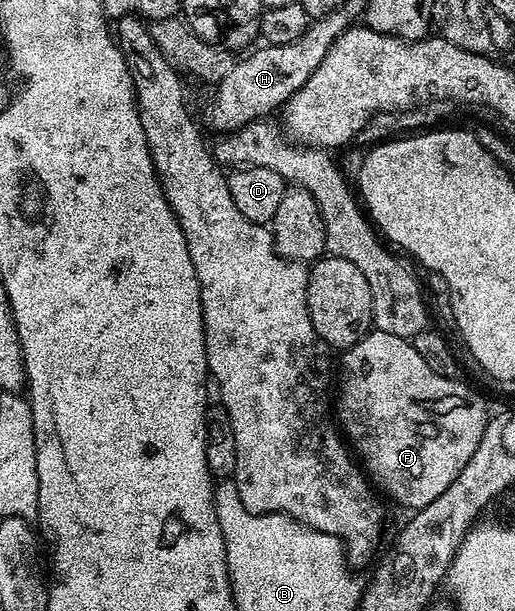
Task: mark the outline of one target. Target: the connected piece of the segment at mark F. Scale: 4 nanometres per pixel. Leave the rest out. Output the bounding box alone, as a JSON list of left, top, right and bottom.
[337,329,489,511]

